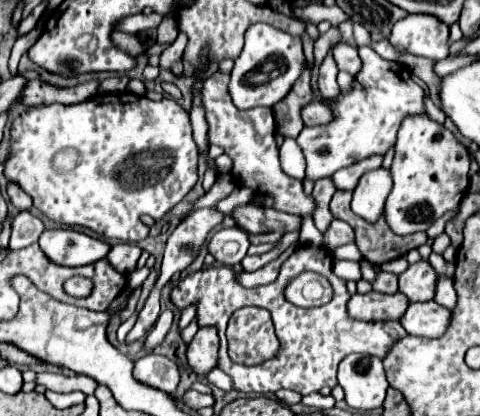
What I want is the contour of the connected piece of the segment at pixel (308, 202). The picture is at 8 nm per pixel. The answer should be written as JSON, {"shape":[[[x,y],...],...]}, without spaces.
{"shape":[[[214,73],[202,85],[202,107],[206,111],[208,121],[208,143],[220,145],[224,153],[232,159],[232,175],[238,185],[258,191],[260,195],[274,199],[276,211],[294,213],[300,217],[308,217],[316,209],[316,201],[312,195],[306,195],[302,189],[302,181],[284,175],[278,161],[278,145],[274,141],[274,117],[268,107],[254,107],[248,111],[240,111],[232,105],[232,99],[226,91],[226,77],[222,73]]]}

